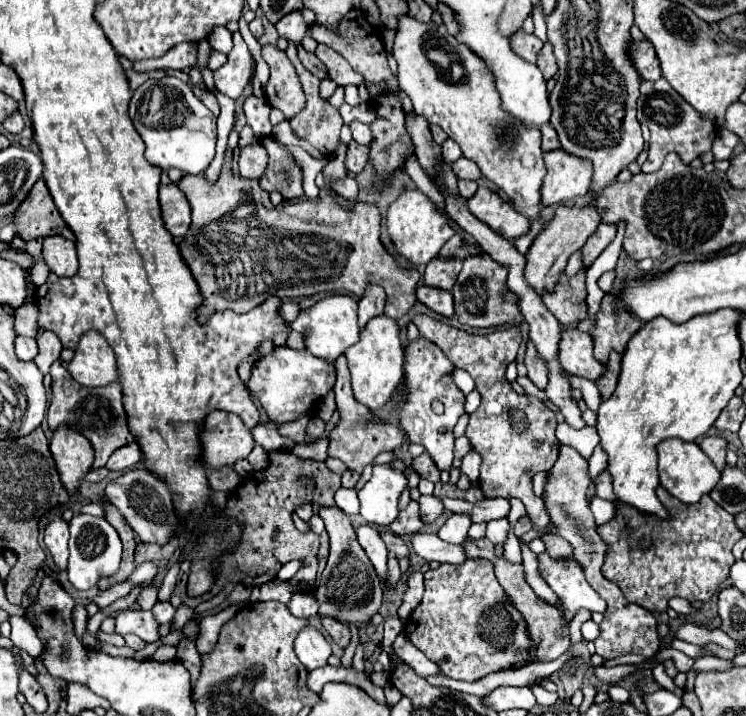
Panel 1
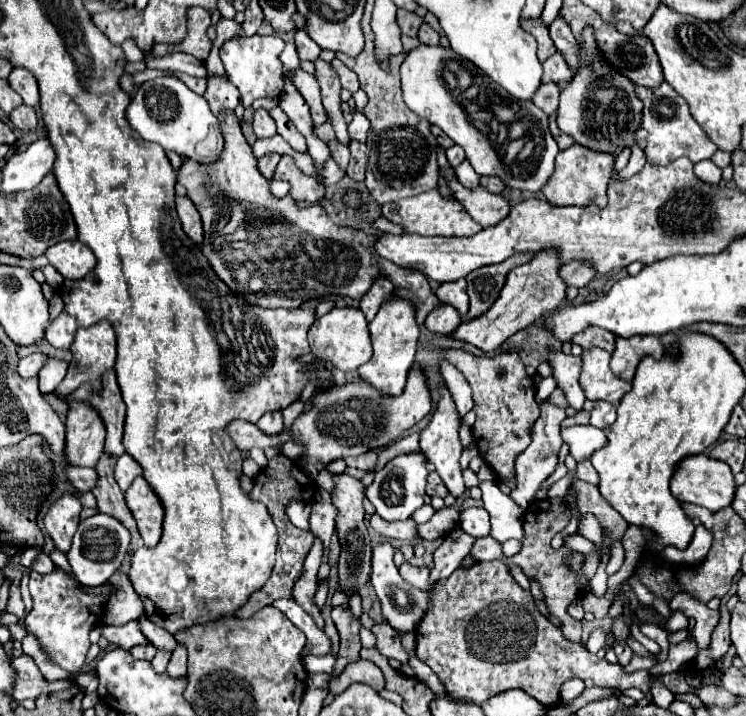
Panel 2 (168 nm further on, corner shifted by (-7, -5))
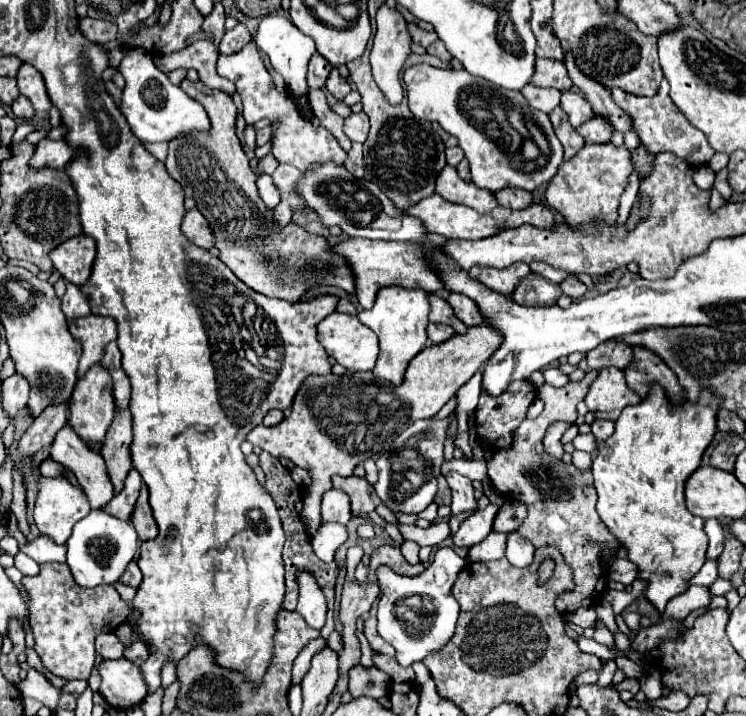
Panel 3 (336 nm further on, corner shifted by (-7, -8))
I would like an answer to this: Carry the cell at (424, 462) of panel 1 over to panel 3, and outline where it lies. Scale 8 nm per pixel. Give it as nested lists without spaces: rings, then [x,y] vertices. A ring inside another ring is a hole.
[[[438,476],[438,494],[434,498],[436,504],[450,504],[450,488],[444,480],[444,476]]]

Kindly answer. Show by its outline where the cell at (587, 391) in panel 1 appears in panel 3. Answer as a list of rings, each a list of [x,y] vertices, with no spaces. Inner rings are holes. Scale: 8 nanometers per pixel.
[[[598,418],[592,422],[592,434],[596,436],[598,446],[602,446],[602,442],[608,436],[612,436],[612,432],[614,432],[614,422],[610,422],[610,420],[598,420]]]

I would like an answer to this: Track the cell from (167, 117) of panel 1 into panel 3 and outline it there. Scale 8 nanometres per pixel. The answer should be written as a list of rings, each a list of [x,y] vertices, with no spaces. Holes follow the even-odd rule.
[[[136,46],[128,50],[118,70],[126,78],[126,88],[122,94],[120,110],[126,116],[136,138],[140,138],[142,142],[170,142],[194,130],[204,132],[204,134],[210,132],[210,118],[204,106],[192,100],[188,94],[184,94],[180,86],[174,86],[168,80],[168,76],[154,66],[152,56],[146,48]]]

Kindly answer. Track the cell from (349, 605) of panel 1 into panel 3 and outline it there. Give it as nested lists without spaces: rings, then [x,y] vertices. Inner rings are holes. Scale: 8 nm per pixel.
[[[334,476],[332,478],[332,488],[338,488],[338,490],[342,490],[342,492],[346,492],[350,496],[352,516],[364,516],[364,514],[372,512],[380,504],[380,500],[376,498],[374,488],[364,478]]]

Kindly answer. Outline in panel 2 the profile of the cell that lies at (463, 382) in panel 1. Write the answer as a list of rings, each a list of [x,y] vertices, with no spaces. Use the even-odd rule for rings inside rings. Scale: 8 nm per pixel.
[[[448,361],[442,363],[442,373],[444,373],[444,379],[446,379],[448,389],[452,393],[452,399],[456,403],[458,415],[464,417],[472,409],[472,391],[470,391],[470,385],[462,377],[462,373],[454,365],[450,365]]]

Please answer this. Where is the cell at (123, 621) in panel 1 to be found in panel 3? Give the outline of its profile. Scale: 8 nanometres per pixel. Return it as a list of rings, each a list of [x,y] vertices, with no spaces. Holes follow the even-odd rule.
[[[104,632],[96,638],[96,652],[108,660],[108,658],[122,658],[124,654],[124,644],[118,640],[118,636],[114,632]]]

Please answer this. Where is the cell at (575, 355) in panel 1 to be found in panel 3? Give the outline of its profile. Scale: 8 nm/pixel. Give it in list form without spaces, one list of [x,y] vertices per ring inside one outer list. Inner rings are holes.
[[[604,366],[598,370],[596,380],[590,384],[584,402],[596,418],[616,422],[626,406],[640,402],[640,396],[626,386],[622,370],[614,366]]]

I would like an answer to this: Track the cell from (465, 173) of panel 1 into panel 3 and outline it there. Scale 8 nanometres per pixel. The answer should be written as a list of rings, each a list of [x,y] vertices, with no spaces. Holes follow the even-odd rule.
[[[502,188],[502,190],[496,190],[494,196],[500,206],[512,208],[512,210],[522,210],[532,204],[532,194],[518,188]]]

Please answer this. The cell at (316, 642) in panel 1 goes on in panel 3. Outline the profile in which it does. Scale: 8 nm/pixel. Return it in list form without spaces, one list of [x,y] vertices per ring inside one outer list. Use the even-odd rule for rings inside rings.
[[[298,572],[298,580],[300,580],[300,600],[296,612],[304,618],[304,622],[310,628],[320,630],[326,620],[326,598],[320,592],[318,584],[314,582],[312,574]]]

